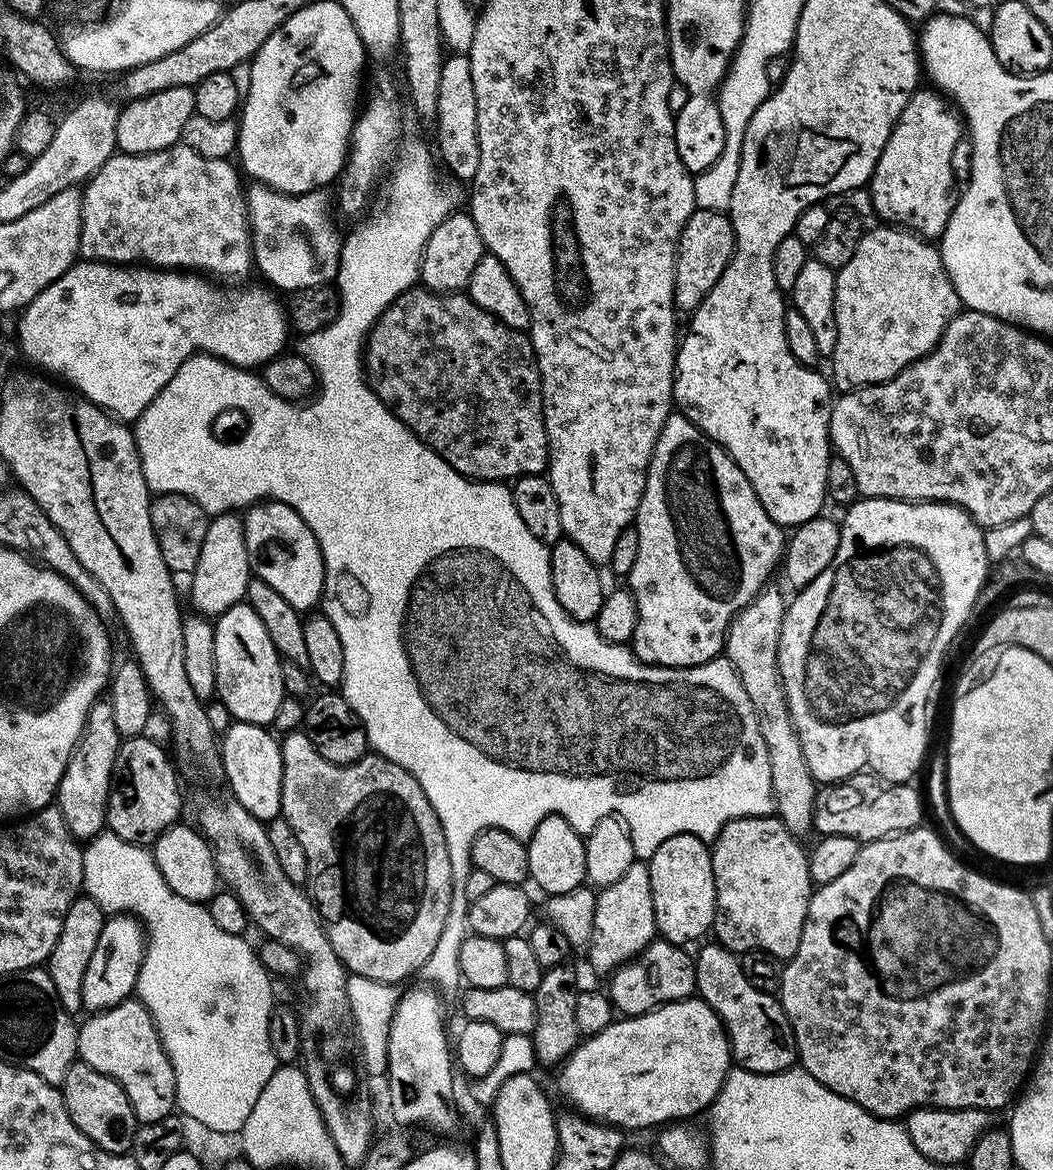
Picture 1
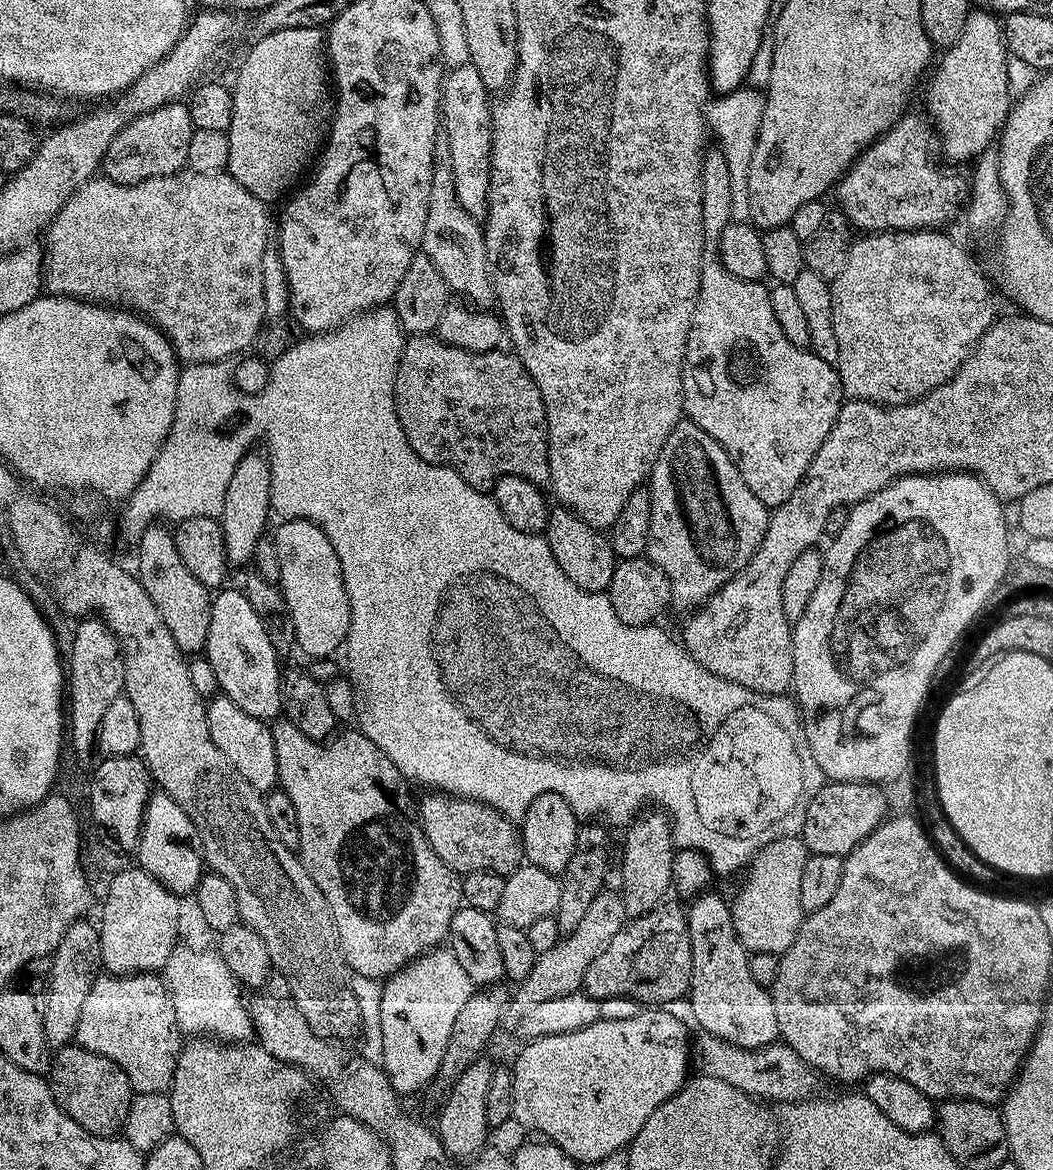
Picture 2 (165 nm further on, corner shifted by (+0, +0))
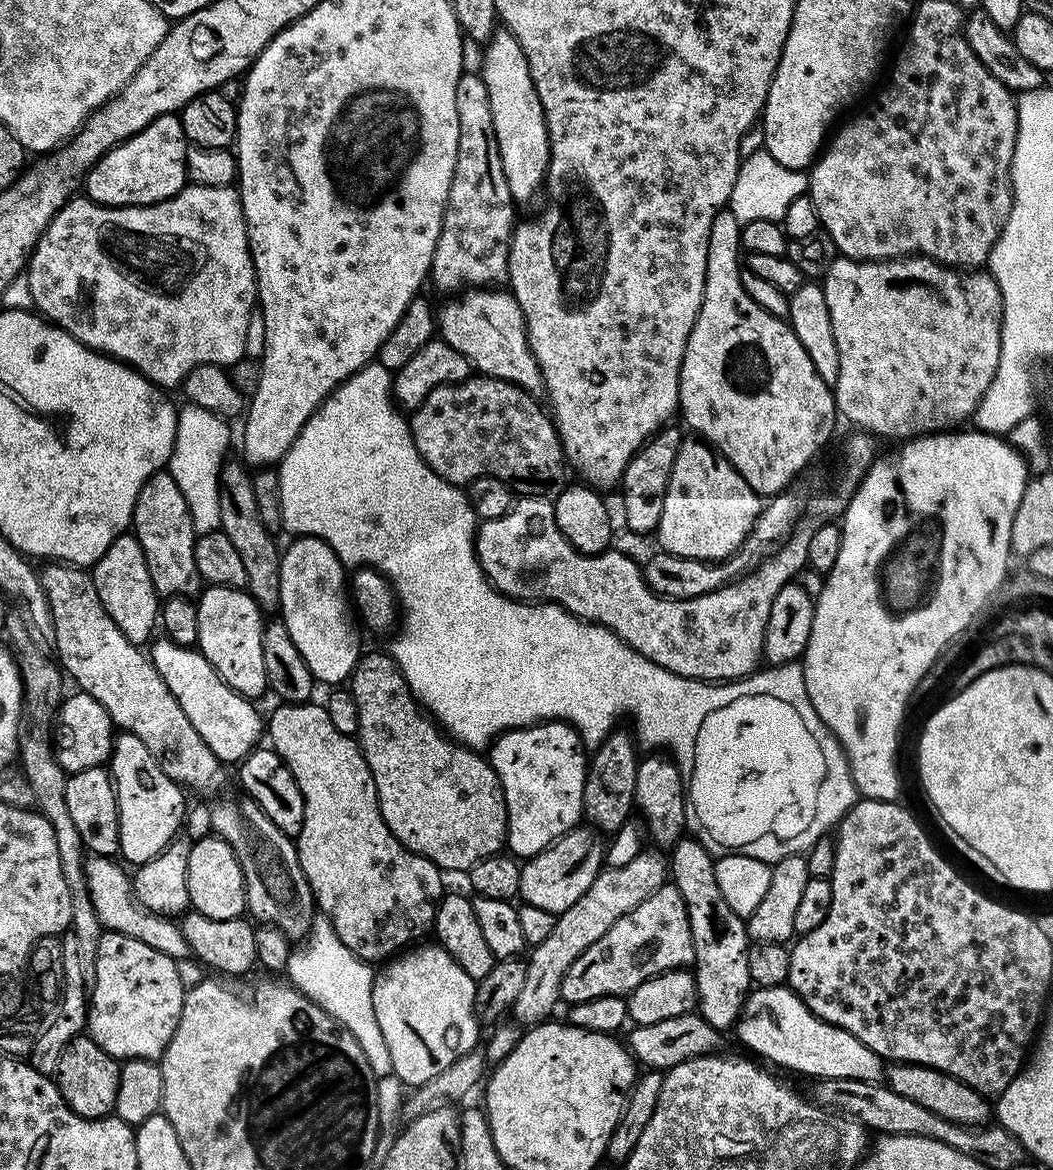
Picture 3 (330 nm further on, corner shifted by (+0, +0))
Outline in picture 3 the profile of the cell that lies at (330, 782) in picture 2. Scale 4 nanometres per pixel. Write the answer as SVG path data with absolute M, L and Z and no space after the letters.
M287 702L277 703L278 706L273 710L272 717L267 717L266 720L266 736L267 739L268 736L272 739L269 740L270 746L282 758L282 762L286 762L290 774L294 774L294 782L298 782L298 790L302 790L302 798L304 799L304 821L302 822L300 835L295 837L294 840L296 853L298 854L298 862L302 866L302 874L306 878L306 882L312 891L312 899L315 907L331 922L334 930L337 932L338 938L342 940L345 946L348 947L358 959L367 962L375 962L374 960L384 962L389 958L395 957L401 950L407 949L413 942L424 938L419 938L419 936L424 936L427 932L429 935L429 933L433 931L436 922L436 910L446 892L443 882L440 881L442 872L441 869L437 868L434 862L422 858L417 852L411 852L406 846L402 846L402 842L398 842L398 838L394 838L390 826L386 826L386 822L382 818L382 810L378 806L378 794L374 786L374 778L370 774L368 763L366 762L366 758L364 757L359 743L357 743L353 737L342 734L342 730L338 730L330 722L330 714L328 713L327 707L325 707L323 703L316 703L317 702L305 702L302 704L289 704Z

